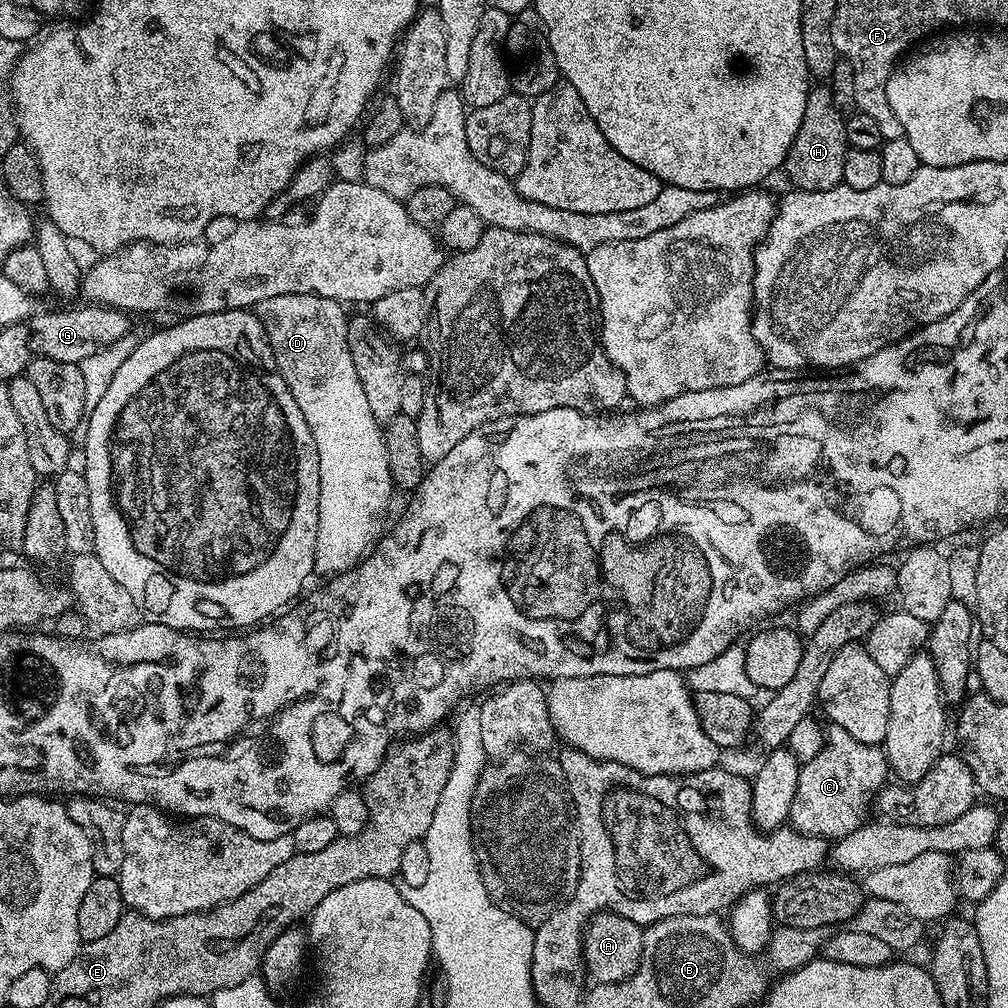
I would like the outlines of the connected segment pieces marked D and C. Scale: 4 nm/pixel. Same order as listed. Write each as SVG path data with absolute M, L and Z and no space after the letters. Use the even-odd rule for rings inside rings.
M278 294L278 298L266 298L255 305L256 316L268 335L268 345L276 359L278 370L314 434L314 446L318 450L318 534L314 554L314 572L320 578L331 578L342 572L353 571L360 561L372 551L385 531L384 519L388 516L388 499L394 493L390 478L390 466L386 466L386 446L381 421L370 414L370 405L358 382L358 370L350 358L348 345L348 320L344 316L345 305L338 300L322 298L314 294Z
M832 724L826 732L826 743L824 748L821 750L816 757L806 761L802 764L800 773L798 774L798 788L797 793L794 794L794 802L792 806L792 813L790 817L791 827L795 828L796 831L804 833L805 836L823 836L825 838L839 838L850 834L854 830L858 830L864 823L869 819L868 808L870 809L875 805L876 798L880 794L880 789L885 787L890 780L890 769L888 767L888 758L884 755L883 747L874 744L863 744L858 742L854 738L850 738L850 734L846 734L846 730L842 730L842 726Z

